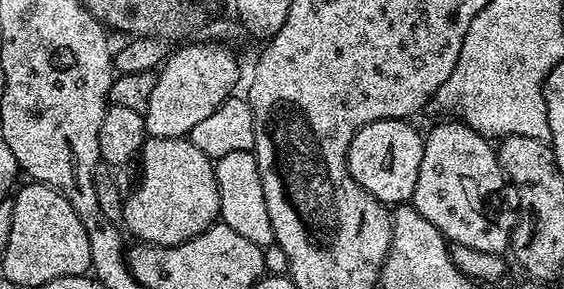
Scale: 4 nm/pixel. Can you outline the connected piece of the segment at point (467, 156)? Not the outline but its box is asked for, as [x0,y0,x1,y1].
[410,120,510,254]

